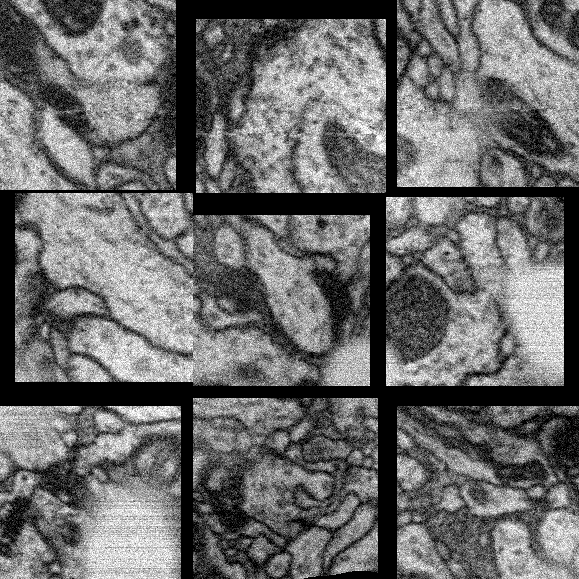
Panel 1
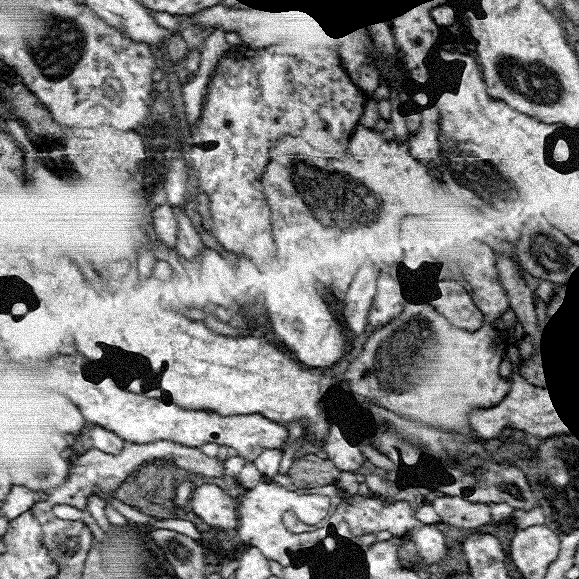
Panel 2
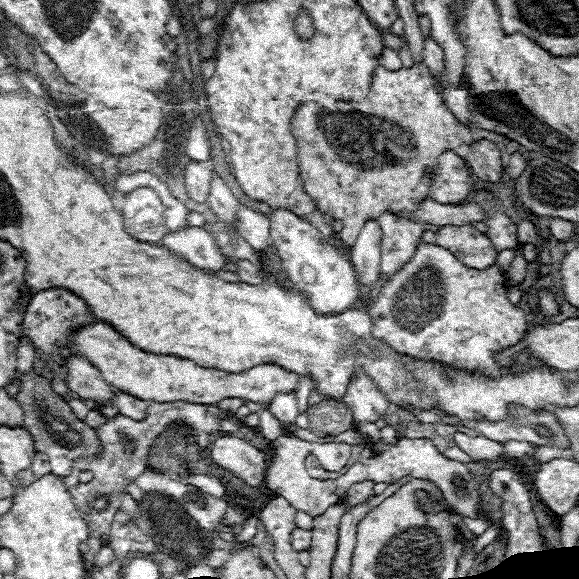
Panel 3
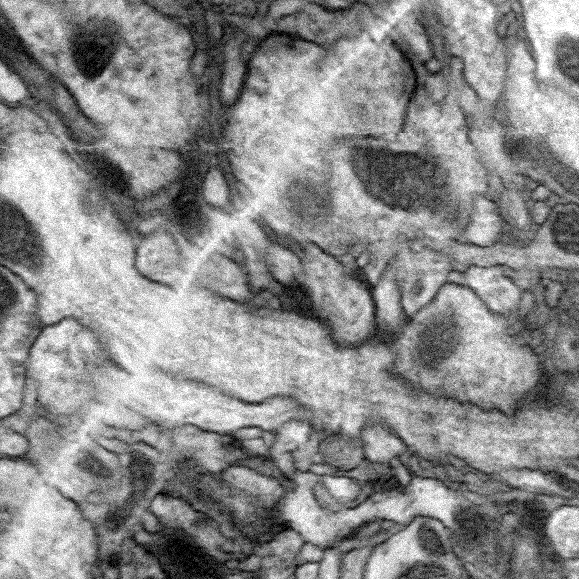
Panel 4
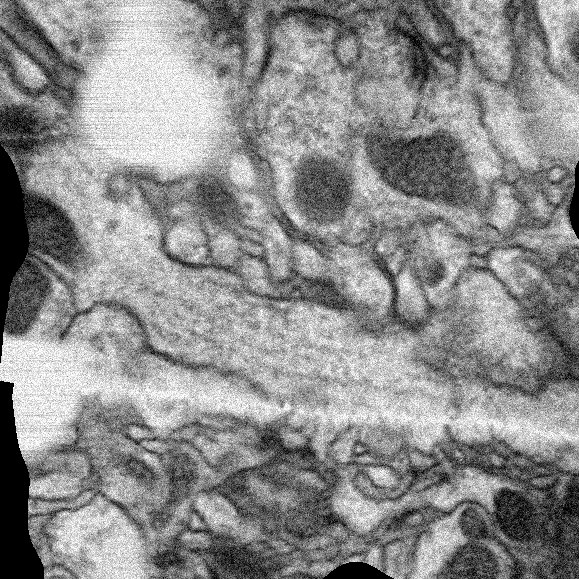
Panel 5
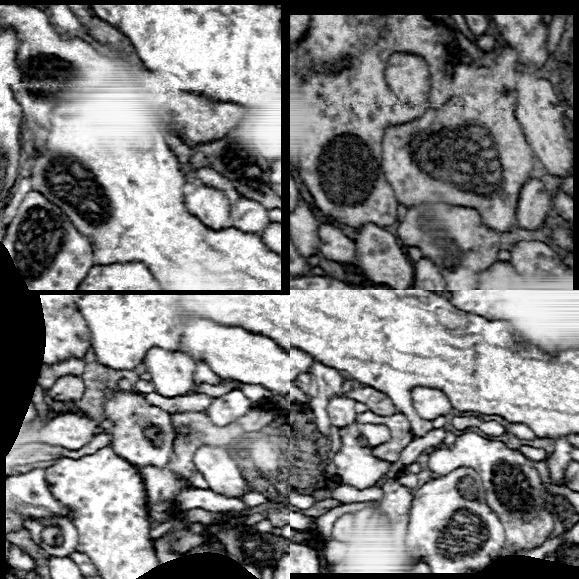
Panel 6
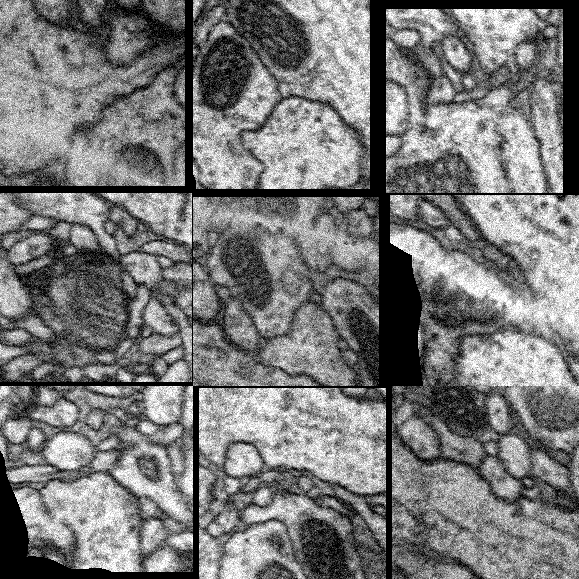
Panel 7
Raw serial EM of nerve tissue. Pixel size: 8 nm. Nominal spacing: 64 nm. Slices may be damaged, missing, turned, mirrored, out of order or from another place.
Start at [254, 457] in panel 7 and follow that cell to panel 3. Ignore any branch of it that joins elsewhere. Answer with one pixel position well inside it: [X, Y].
[368, 404]

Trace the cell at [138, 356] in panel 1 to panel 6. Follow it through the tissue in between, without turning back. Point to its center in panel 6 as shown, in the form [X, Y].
[231, 353]

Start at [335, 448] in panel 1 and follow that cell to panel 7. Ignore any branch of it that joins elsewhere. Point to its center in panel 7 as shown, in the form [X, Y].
[170, 250]

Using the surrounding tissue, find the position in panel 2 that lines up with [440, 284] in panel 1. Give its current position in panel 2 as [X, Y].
[439, 316]

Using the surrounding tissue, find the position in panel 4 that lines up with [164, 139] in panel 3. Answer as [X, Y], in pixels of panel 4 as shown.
[181, 179]

